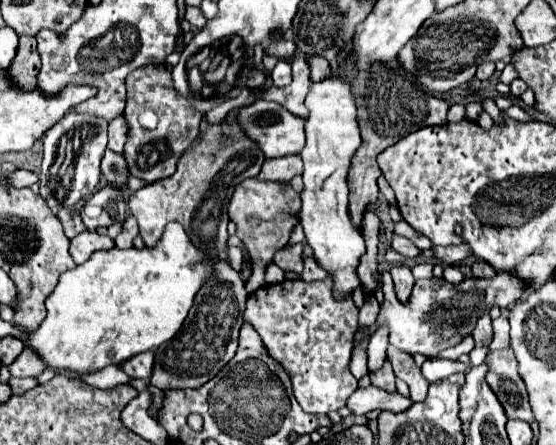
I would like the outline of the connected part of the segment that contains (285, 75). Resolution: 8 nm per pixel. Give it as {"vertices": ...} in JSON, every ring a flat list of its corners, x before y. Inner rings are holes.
{"vertices":[[278,61,276,67,272,69,270,73,272,81,276,87,286,87,290,81,292,81,292,71,290,71,290,65,286,61]]}

